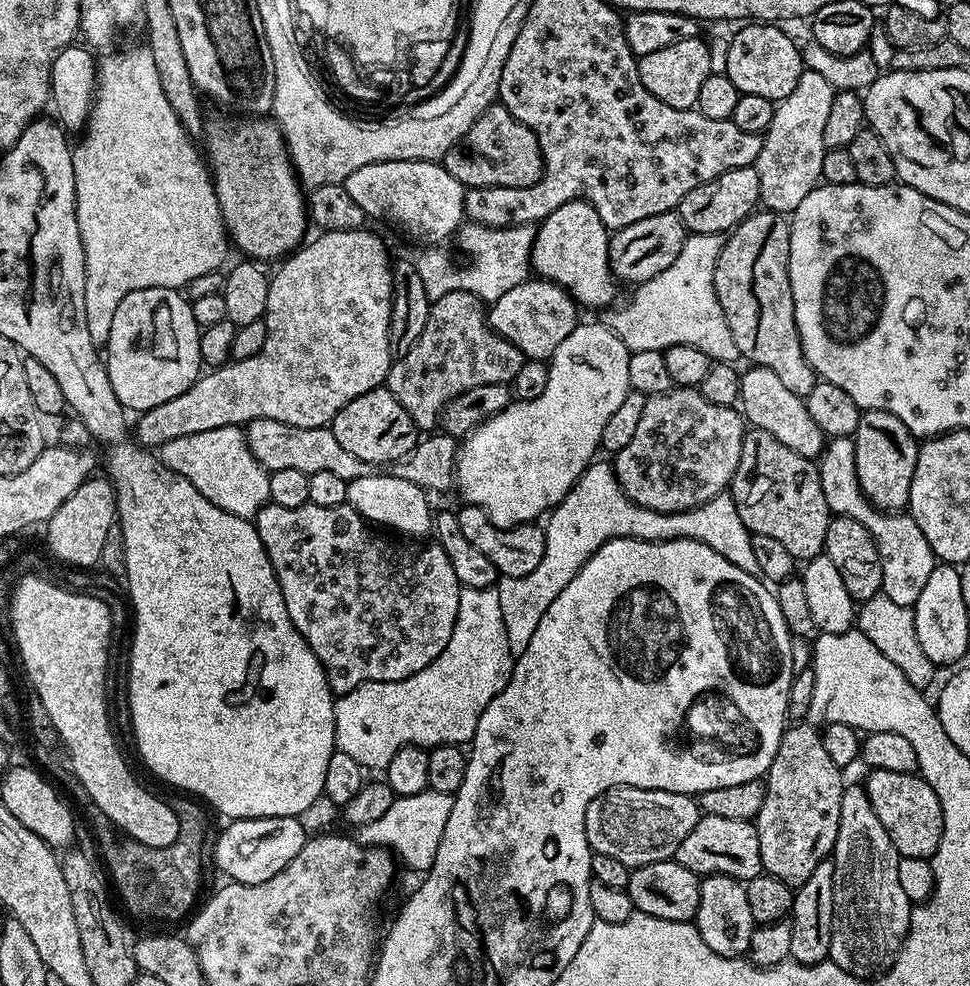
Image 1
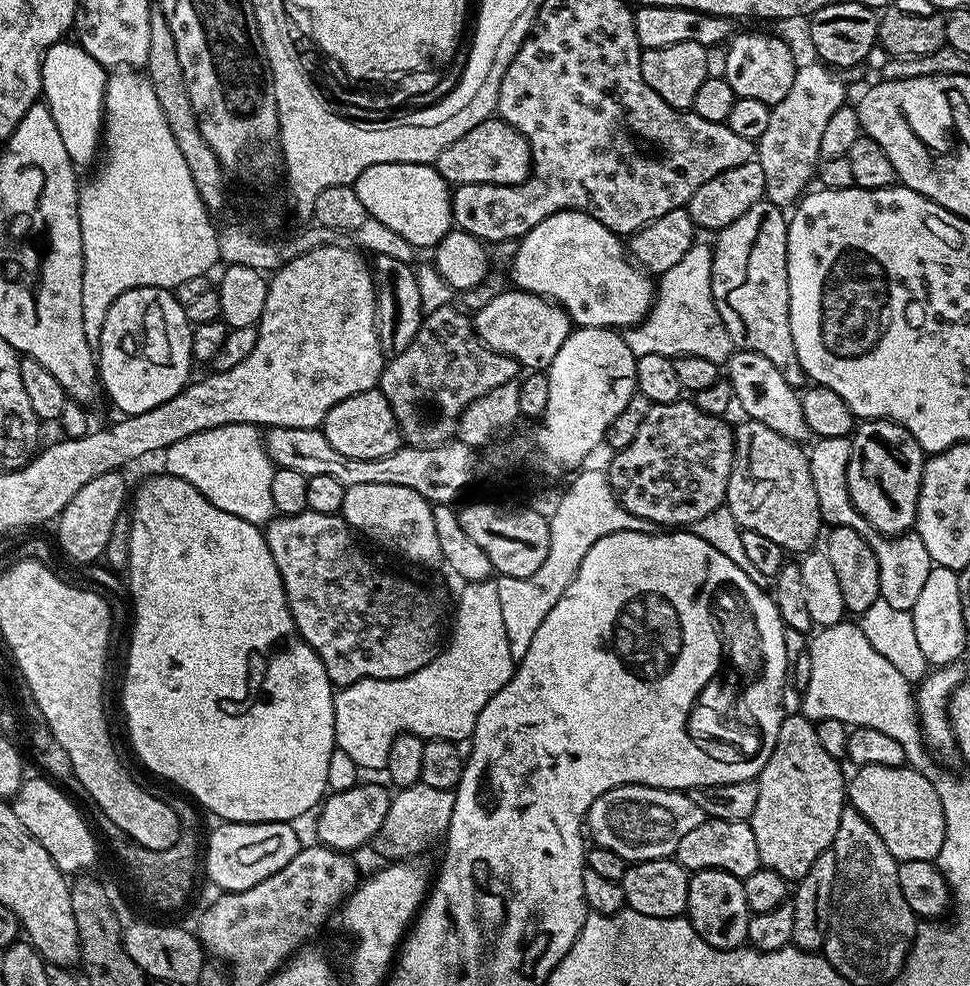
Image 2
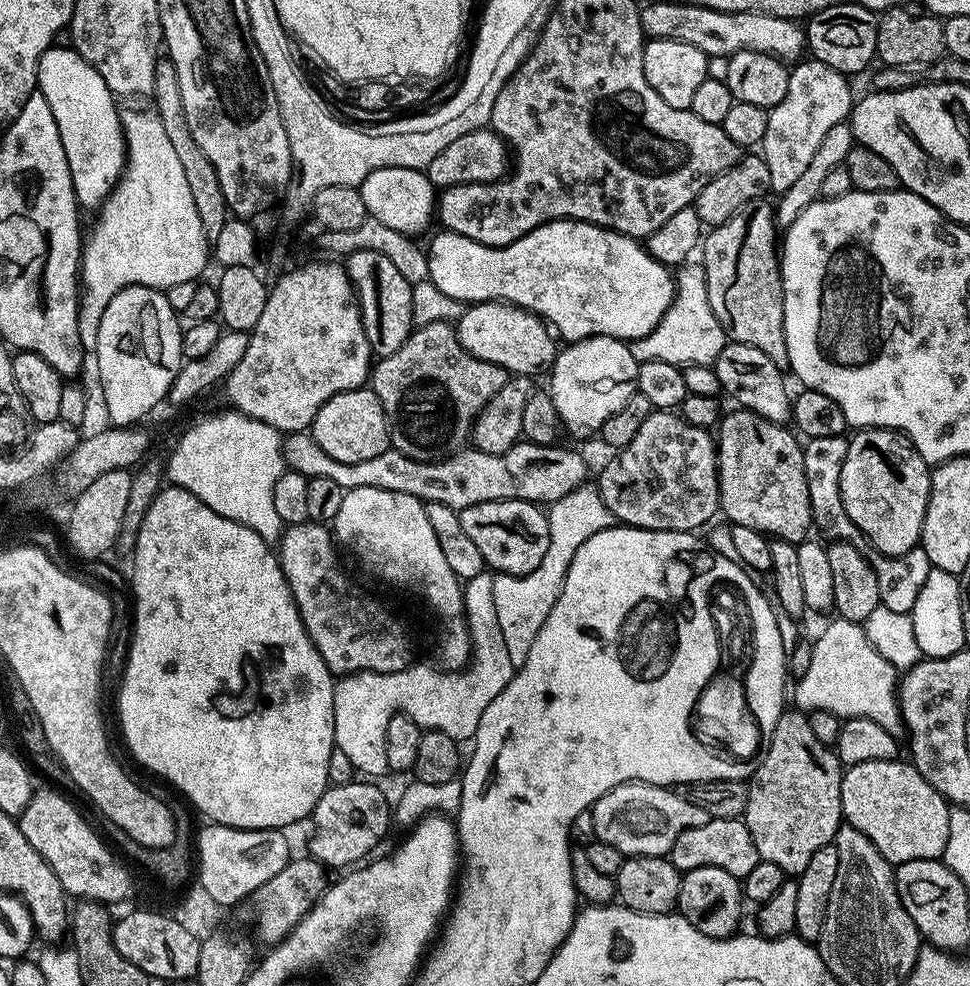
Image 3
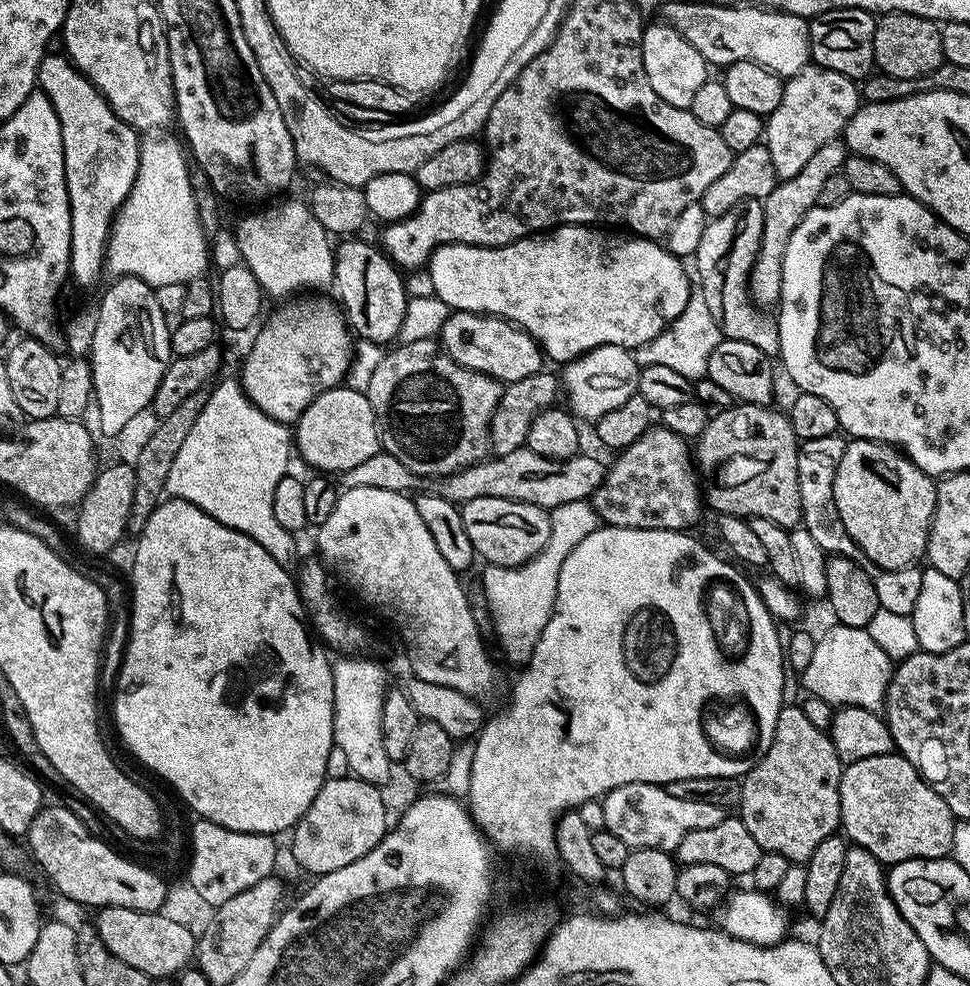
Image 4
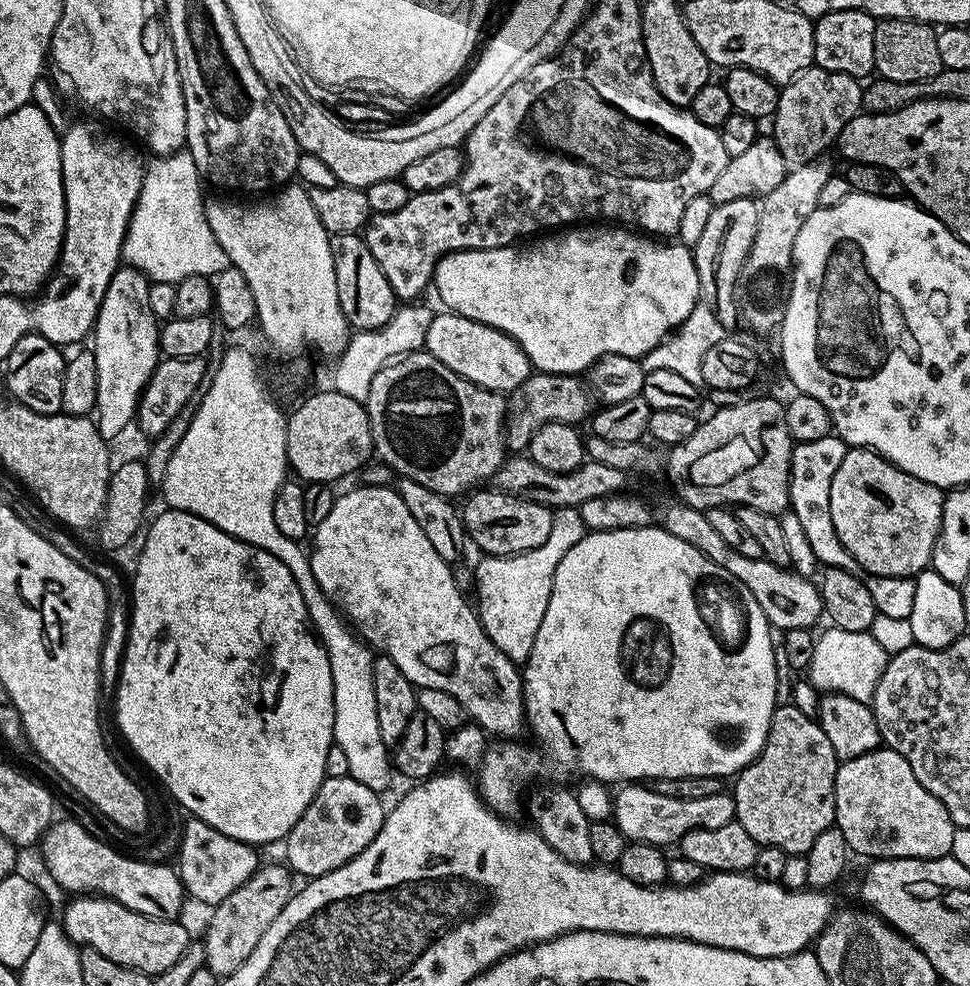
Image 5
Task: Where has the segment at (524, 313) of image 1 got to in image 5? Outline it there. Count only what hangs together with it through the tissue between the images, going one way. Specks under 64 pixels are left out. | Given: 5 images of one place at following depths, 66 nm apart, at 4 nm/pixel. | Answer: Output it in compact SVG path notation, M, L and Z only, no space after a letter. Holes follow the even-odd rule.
M444 310L434 316L426 333L424 348L434 354L442 366L450 366L454 374L491 392L510 394L534 371L530 358L526 358L522 346L518 346L514 338L482 322L459 316L457 312Z

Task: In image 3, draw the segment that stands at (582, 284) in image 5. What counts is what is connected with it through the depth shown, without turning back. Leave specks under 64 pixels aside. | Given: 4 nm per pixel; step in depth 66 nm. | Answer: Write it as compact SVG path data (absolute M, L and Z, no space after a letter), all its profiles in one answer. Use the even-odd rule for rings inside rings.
M551 220L505 248L491 248L457 232L440 230L432 245L427 246L426 253L428 279L446 298L468 306L495 300L524 308L551 326L564 342L585 340L591 336L609 336L625 342L642 338L662 322L676 297L676 281L669 265L652 257L639 239L623 236L611 228L588 224L585 220Z

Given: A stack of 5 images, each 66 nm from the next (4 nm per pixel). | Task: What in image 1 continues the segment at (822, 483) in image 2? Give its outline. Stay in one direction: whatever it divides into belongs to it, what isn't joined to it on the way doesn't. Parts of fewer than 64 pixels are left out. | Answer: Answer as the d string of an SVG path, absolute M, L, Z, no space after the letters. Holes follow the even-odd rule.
M833 436L825 443L824 450L818 457L822 494L826 494L828 511L832 516L854 518L854 522L862 522L862 526L870 530L882 562L882 595L892 599L897 606L912 608L937 566L936 555L934 550L930 550L926 534L922 534L922 529L912 516L882 512L866 498L858 482L858 466L854 460L855 446L855 439L850 436Z

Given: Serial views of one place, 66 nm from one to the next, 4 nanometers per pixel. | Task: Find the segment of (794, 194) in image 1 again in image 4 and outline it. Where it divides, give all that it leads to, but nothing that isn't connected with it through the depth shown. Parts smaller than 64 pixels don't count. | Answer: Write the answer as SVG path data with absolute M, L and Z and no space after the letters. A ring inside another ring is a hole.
M808 63L798 74L787 77L784 80L782 90L782 102L774 106L774 110L766 117L764 126L764 138L762 143L770 150L770 158L774 158L774 170L777 181L794 178L810 162L810 157L826 142L837 139L843 133L846 122L854 118L854 114L860 109L862 92L857 81L851 80L846 74L838 74L838 70L824 68L821 64Z

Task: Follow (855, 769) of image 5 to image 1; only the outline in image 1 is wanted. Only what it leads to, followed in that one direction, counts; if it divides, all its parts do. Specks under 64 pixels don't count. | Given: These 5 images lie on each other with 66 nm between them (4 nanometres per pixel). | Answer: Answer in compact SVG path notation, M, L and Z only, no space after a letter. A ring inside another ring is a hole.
M871 769L867 773L868 781L863 781L863 788L868 791L870 806L874 806L874 814L886 826L886 834L890 834L890 842L894 842L896 851L901 856L928 860L938 850L938 842L942 838L942 806L938 802L938 794L930 790L924 777L916 772L898 774L898 770Z

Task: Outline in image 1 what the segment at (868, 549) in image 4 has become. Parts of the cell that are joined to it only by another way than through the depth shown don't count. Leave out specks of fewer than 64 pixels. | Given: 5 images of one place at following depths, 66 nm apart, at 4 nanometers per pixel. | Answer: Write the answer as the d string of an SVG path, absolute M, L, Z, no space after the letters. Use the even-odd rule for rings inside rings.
M886 410L861 411L855 434L854 460L858 466L858 482L866 498L882 512L899 513L907 509L910 482L914 482L914 466L918 466L918 438L902 422Z

